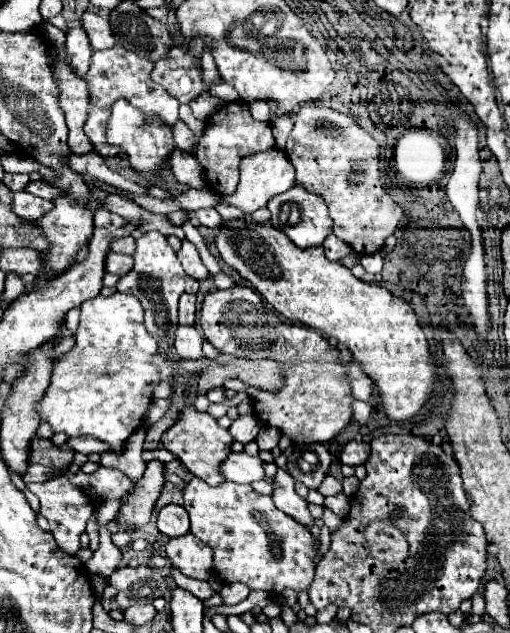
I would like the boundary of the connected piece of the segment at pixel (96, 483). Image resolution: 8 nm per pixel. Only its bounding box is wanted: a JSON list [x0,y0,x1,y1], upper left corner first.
[63,467,133,499]

